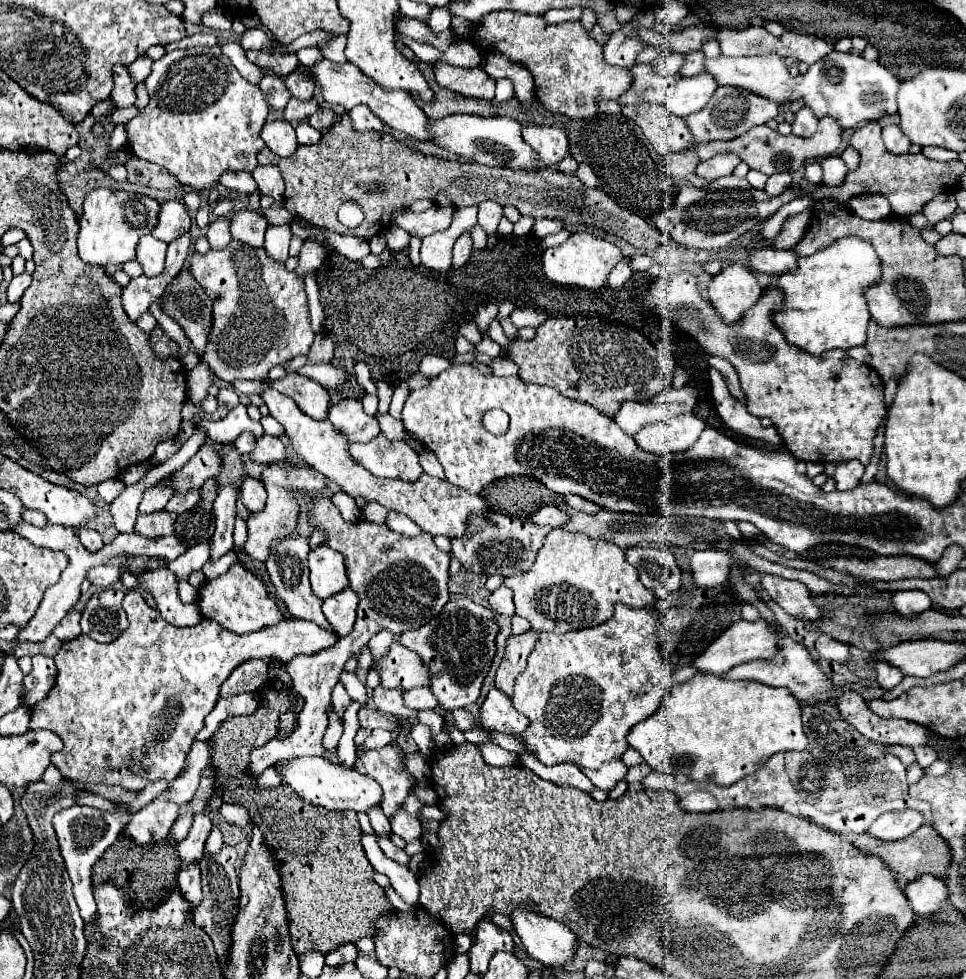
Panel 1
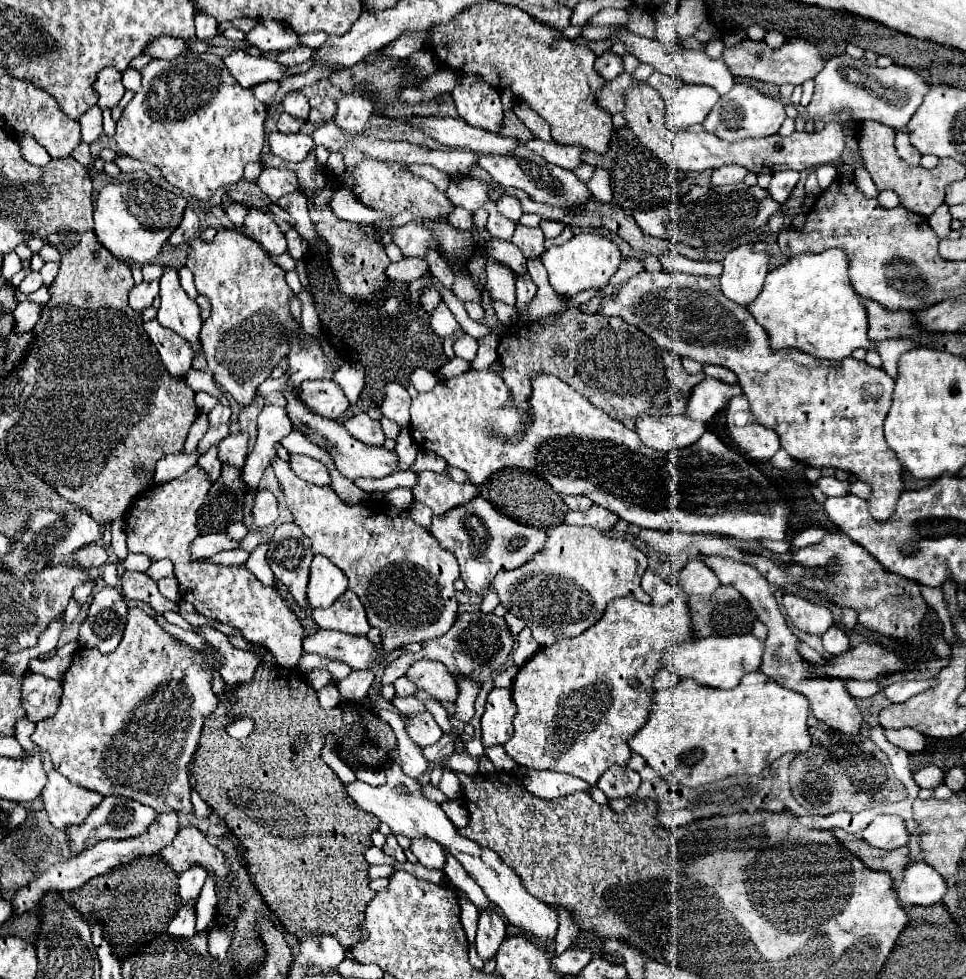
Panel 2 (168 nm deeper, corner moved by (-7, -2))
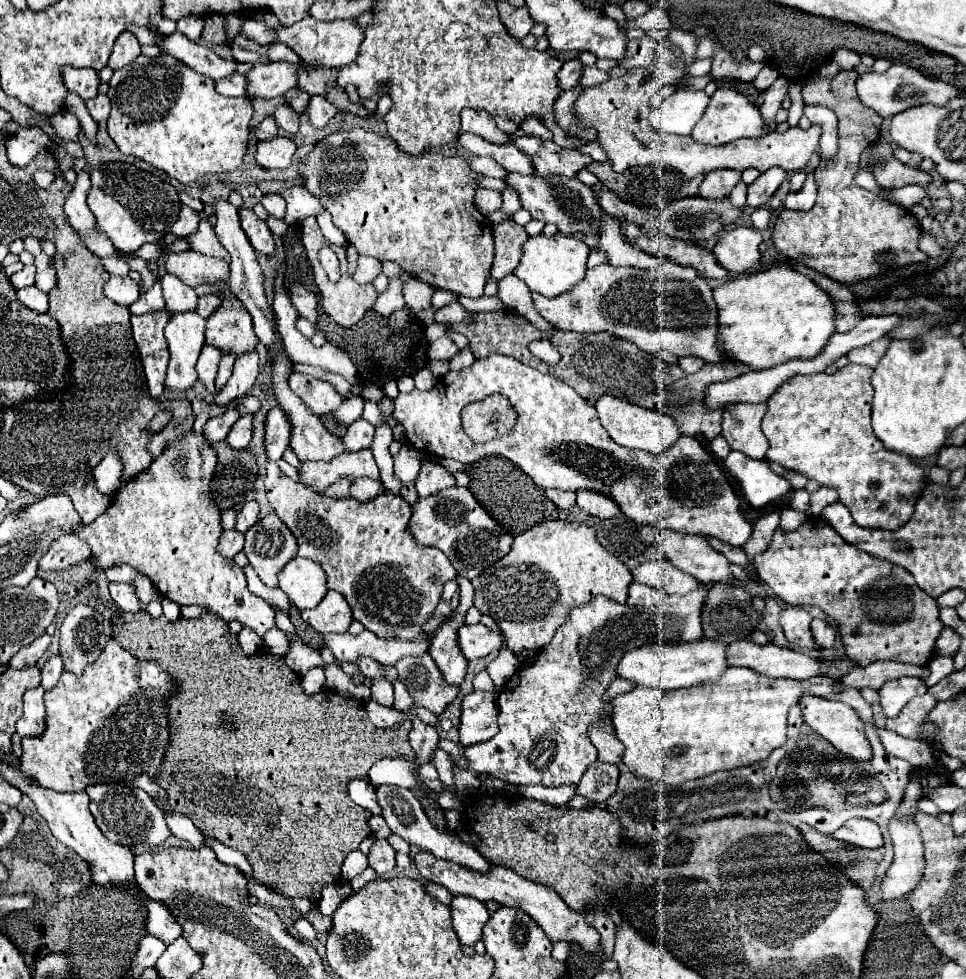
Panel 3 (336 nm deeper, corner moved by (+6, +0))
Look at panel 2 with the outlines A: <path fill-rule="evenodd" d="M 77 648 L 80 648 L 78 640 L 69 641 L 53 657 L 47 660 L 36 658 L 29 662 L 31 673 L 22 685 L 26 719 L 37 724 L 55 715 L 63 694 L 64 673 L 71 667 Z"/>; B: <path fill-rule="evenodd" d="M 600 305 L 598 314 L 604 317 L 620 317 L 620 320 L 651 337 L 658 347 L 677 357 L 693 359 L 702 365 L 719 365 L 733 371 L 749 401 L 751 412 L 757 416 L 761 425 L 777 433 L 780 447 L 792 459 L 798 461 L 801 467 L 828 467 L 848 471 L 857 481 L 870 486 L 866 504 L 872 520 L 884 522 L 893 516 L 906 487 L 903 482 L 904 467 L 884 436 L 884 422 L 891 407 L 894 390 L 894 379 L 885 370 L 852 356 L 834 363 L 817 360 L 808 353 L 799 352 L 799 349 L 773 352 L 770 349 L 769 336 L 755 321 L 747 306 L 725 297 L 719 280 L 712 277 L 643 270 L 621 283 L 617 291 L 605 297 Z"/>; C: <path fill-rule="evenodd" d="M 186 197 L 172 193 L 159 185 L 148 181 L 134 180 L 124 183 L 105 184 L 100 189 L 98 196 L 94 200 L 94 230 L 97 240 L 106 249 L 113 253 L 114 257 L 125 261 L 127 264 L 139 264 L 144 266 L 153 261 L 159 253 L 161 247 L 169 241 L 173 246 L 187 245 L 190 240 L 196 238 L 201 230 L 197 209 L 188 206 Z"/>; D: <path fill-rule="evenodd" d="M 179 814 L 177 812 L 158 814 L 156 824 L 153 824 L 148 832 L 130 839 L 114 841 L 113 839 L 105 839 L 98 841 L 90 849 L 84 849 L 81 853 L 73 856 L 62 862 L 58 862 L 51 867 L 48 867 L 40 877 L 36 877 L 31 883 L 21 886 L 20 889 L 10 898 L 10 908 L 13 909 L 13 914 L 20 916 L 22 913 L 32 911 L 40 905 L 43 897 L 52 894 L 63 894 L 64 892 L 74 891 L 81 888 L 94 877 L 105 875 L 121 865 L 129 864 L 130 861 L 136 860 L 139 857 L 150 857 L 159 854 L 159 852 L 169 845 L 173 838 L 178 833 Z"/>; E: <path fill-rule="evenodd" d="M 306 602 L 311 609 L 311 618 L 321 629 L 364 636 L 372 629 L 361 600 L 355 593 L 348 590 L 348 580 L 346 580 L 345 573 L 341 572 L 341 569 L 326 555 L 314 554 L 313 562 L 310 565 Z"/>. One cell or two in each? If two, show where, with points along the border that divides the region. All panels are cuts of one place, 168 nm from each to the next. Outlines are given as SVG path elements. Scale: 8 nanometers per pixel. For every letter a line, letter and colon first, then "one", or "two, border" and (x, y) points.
A: two, border (31, 672), (40, 673), (61, 682)
B: one
C: two, border (187, 205), (183, 211), (180, 223), (172, 231), (168, 240)
D: one
E: two, border (347, 590), (328, 606), (324, 608), (313, 607), (311, 609)

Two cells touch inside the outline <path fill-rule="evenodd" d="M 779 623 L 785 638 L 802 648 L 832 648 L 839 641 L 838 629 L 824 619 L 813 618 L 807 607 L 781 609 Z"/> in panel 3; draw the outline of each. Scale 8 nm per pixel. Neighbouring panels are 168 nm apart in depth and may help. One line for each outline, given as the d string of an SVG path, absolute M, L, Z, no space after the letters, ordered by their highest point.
M789 606L781 609L779 623L782 626L785 638L802 648L817 649L810 625L813 619L812 613L807 611L807 607Z
M813 618L810 629L818 648L832 648L839 641L838 629L824 619Z

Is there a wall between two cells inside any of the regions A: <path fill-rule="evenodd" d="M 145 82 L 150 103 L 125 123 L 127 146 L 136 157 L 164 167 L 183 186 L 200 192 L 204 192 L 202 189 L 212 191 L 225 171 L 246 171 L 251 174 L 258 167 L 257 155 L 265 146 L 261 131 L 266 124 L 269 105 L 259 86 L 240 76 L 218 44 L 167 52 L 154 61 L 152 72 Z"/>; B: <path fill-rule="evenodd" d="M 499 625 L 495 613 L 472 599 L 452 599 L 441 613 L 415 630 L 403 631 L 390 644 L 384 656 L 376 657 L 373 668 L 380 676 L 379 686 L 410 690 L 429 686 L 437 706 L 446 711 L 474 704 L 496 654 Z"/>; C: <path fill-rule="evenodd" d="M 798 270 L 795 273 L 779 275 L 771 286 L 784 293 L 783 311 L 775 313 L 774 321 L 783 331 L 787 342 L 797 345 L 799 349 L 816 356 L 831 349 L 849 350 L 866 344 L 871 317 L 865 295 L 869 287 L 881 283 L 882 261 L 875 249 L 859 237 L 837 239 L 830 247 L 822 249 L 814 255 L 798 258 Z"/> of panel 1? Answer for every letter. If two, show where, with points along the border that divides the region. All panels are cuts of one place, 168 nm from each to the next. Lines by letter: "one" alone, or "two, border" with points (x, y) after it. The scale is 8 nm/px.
A: one
B: two, border (396, 640), (403, 646), (410, 648), (418, 656), (426, 670), (429, 685)
C: one

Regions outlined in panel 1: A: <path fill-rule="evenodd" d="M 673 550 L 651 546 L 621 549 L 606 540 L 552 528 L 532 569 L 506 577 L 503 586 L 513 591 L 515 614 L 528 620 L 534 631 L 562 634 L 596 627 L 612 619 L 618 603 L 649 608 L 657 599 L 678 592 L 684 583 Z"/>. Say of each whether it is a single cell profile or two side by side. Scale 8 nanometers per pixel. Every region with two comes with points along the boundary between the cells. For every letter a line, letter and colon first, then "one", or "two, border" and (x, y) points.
A: two, border (625, 549), (625, 558), (636, 570), (639, 580), (657, 598)

